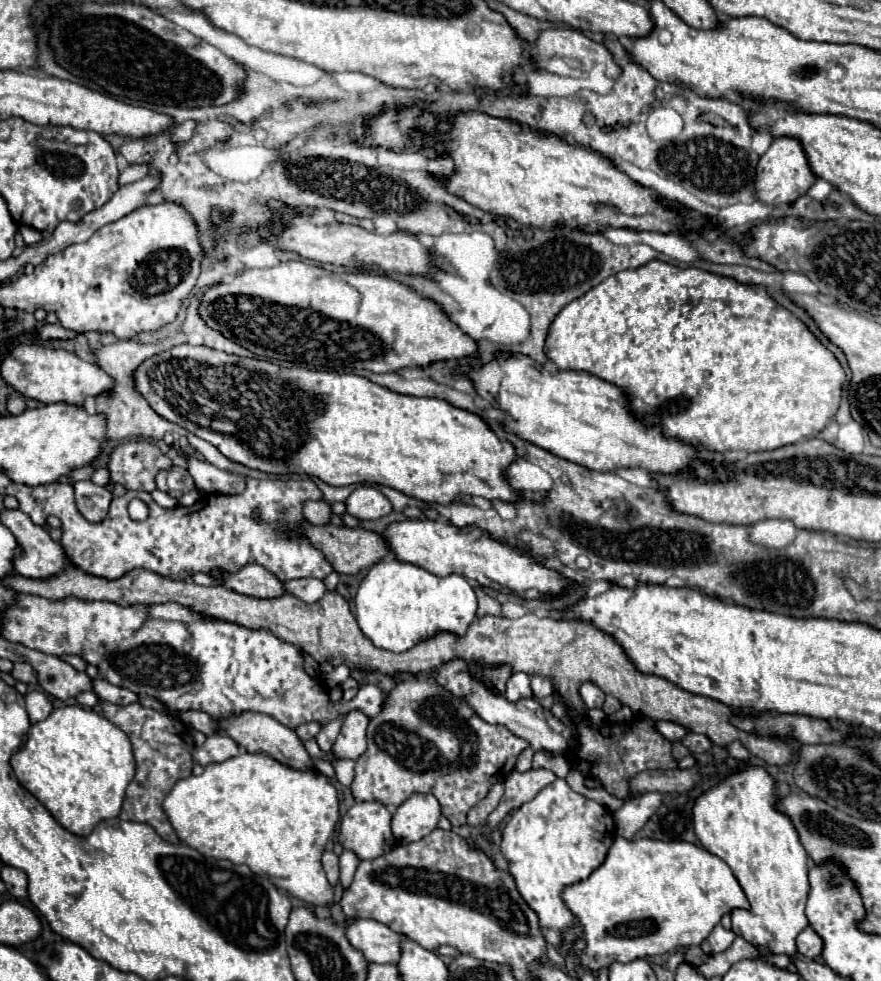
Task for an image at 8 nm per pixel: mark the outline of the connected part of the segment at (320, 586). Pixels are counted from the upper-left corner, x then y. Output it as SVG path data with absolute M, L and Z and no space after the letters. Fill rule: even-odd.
M316 578L290 580L290 582L284 582L284 586L292 596L296 596L308 604L318 602L326 594L326 584L322 580L316 580Z

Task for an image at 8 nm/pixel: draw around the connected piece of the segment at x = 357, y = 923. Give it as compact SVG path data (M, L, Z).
M356 918L346 934L352 946L364 952L368 962L398 964L398 956L402 956L404 936L398 936L398 932L386 928L386 924L378 924L376 920Z

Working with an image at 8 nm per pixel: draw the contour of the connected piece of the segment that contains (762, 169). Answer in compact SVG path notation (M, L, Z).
M780 136L772 142L766 154L762 154L758 168L756 168L756 196L760 202L768 206L780 206L780 204L790 204L796 198L804 196L812 184L816 182L816 176L806 160L806 154L802 152L802 144L798 140Z

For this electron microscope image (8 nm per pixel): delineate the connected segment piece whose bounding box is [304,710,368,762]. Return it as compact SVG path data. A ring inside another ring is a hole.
M354 710L344 718L342 730L336 742L332 744L330 752L322 752L314 738L304 742L304 746L312 758L322 758L326 762L358 760L362 752L366 752L366 728L368 728L368 718L360 710Z

